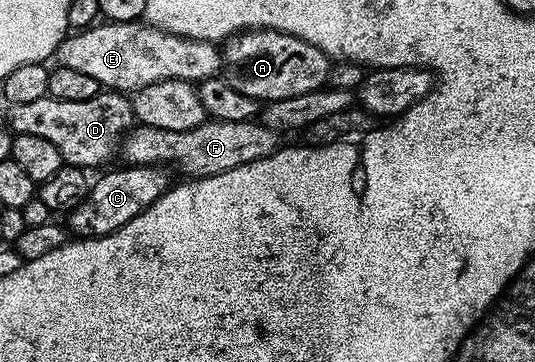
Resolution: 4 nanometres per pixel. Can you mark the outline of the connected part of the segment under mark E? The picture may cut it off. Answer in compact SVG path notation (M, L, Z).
M101 21L87 30L72 32L61 42L54 55L55 61L66 68L75 68L78 72L98 80L101 88L112 92L135 92L146 88L146 84L154 84L162 80L182 80L199 84L208 78L215 78L222 70L222 50L217 43L203 42L193 38L183 38L177 34L168 34L157 26L149 26L147 22L110 22Z

